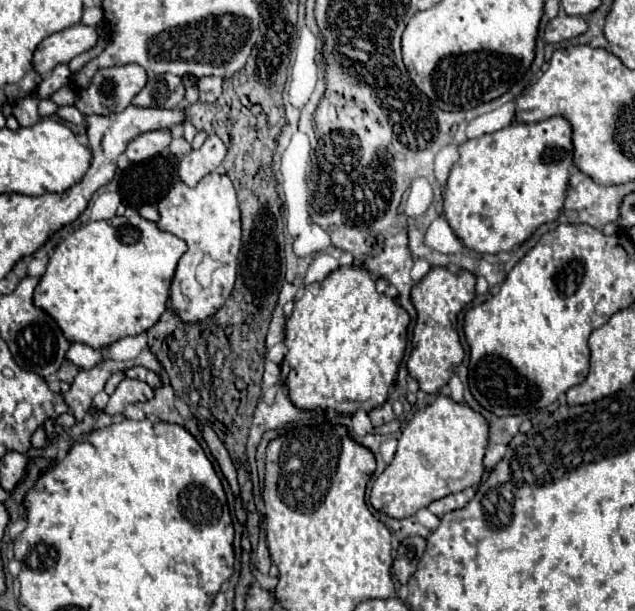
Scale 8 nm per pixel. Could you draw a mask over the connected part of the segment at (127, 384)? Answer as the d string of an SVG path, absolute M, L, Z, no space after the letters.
M125 377L119 387L115 389L115 393L111 395L107 407L105 407L105 413L107 415L117 415L117 413L123 413L123 409L131 403L139 403L139 401L147 401L149 399L149 393L153 393L153 389L145 383L145 381L139 381L139 379L129 379Z

